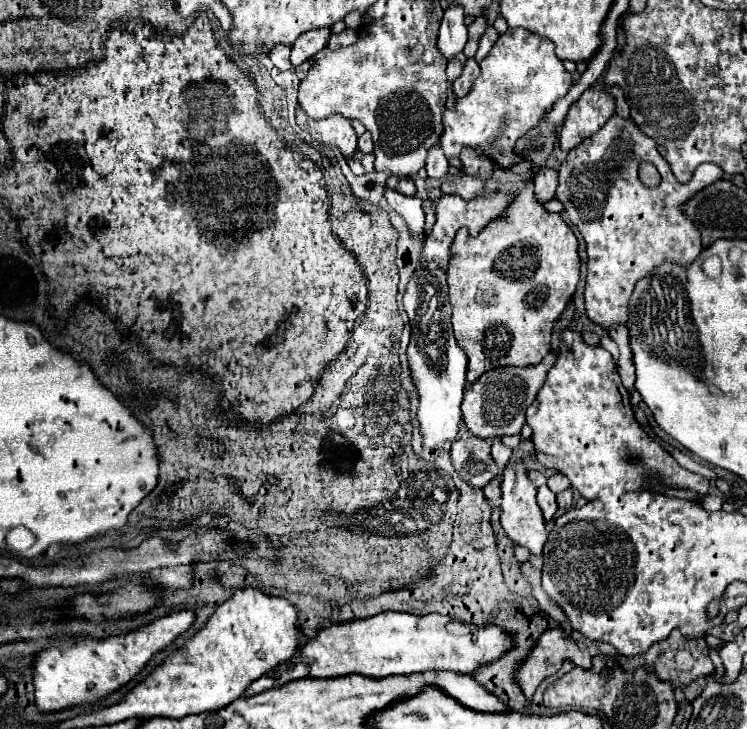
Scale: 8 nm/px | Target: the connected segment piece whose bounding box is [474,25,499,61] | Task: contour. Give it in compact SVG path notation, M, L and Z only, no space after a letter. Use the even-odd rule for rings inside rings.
M488 25L484 35L479 41L478 53L474 55L474 59L476 59L476 61L482 61L482 59L486 57L486 53L490 51L490 47L495 44L498 37L499 33L497 30L493 26Z

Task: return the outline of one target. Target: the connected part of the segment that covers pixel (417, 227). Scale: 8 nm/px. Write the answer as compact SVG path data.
M386 189L384 197L392 207L392 211L402 215L410 235L418 235L424 231L424 211L422 211L422 201L418 197L404 197L392 189Z

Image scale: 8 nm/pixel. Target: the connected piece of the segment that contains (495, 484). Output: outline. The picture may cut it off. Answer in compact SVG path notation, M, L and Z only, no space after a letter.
M470 435L468 439L458 439L452 443L450 459L454 469L460 469L458 475L470 483L476 489L484 487L486 499L498 499L500 497L500 479L494 479L498 475L498 467L490 455L490 441Z

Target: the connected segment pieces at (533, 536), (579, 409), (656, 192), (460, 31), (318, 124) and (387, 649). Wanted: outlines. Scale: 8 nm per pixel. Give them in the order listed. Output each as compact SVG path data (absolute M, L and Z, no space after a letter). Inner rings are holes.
M514 463L510 465L504 475L502 475L502 515L500 515L500 523L502 529L506 531L506 535L520 547L526 547L530 551L532 557L540 557L542 555L542 547L546 543L548 537L548 529L546 529L546 521L542 515L542 509L536 503L536 487L528 481L528 473L524 469L524 465Z
M560 331L556 363L548 371L536 401L528 407L526 423L532 429L536 461L566 475L572 489L586 501L640 491L650 481L670 489L708 493L708 481L702 475L680 467L672 453L636 423L630 393L620 383L612 355L602 347L586 345L578 331Z
M616 113L586 145L580 143L568 153L558 169L556 199L564 205L568 219L586 241L586 315L596 325L604 329L626 325L628 301L640 277L650 277L666 261L688 267L700 255L700 231L680 211L680 205L692 193L722 179L722 175L724 171L718 165L704 163L696 167L692 181L676 181L668 163L660 157L656 143L632 119L622 119ZM640 163L652 163L660 171L660 187L648 189L638 181Z
M450 5L442 17L438 35L438 49L446 57L446 61L452 61L458 53L462 53L466 39L468 29L464 25L464 13L458 5Z
M298 107L296 123L298 123L300 129L308 131L316 141L340 149L340 153L346 159L354 157L354 153L356 153L356 133L354 133L354 129L352 129L352 125L346 117L332 115L332 117L314 121L314 119L306 117L306 113Z
M386 611L370 619L354 619L348 623L334 623L326 629L320 629L316 637L308 639L298 653L268 671L264 677L258 677L248 685L244 697L258 695L262 691L280 687L292 679L316 677L316 679L334 679L344 675L364 675L364 677L388 677L388 675L410 675L426 671L454 671L454 673L472 673L476 667L486 665L502 657L512 641L496 625L488 627L470 627L466 635L452 635L446 631L450 617L444 615L410 615Z

